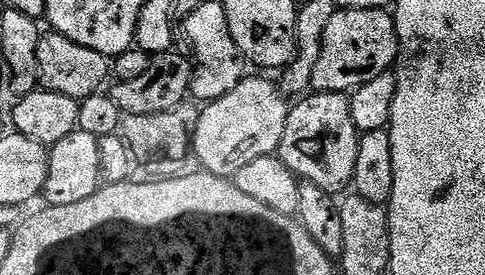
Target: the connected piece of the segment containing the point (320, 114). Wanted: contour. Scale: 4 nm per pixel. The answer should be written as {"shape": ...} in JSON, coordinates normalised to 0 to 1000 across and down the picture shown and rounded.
{"shape":[[[693,331],[639,338],[629,353],[616,356],[600,385],[590,465],[586,469],[586,498],[581,502],[581,520],[573,531],[569,560],[573,575],[586,585],[586,600],[594,600],[594,615],[602,615],[602,629],[614,640],[616,655],[633,651],[652,673],[660,673],[660,687],[697,702],[697,691],[711,665],[715,676],[728,655],[740,502],[742,484],[726,440],[722,364],[711,342]]]}

